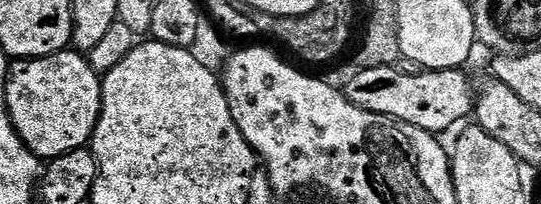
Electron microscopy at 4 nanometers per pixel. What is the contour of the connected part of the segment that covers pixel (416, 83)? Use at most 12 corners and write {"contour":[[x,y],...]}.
{"contour":[[459,68],[363,70],[359,110],[442,134],[475,112]]}

